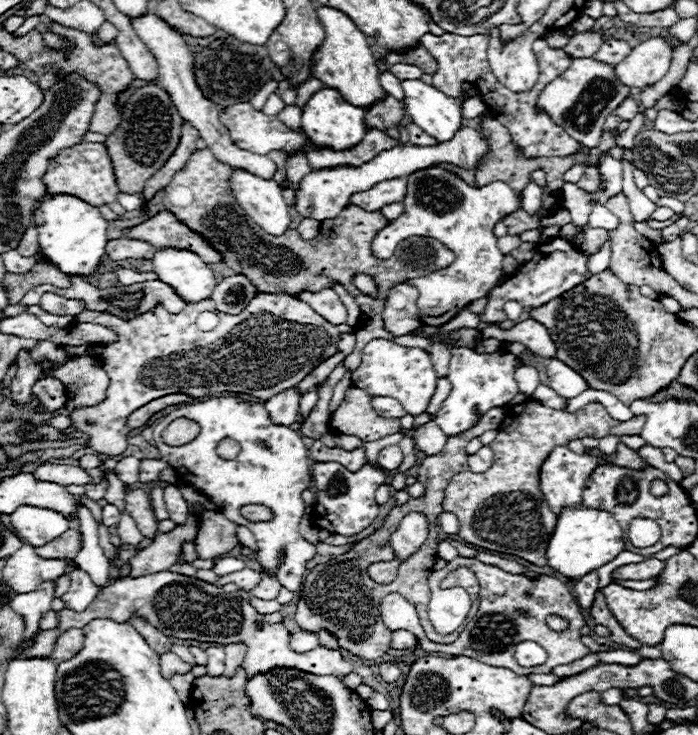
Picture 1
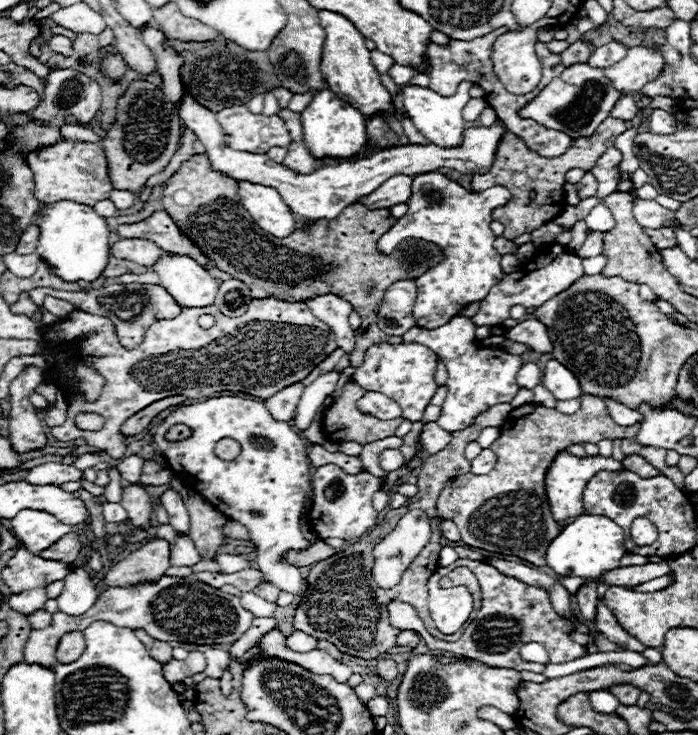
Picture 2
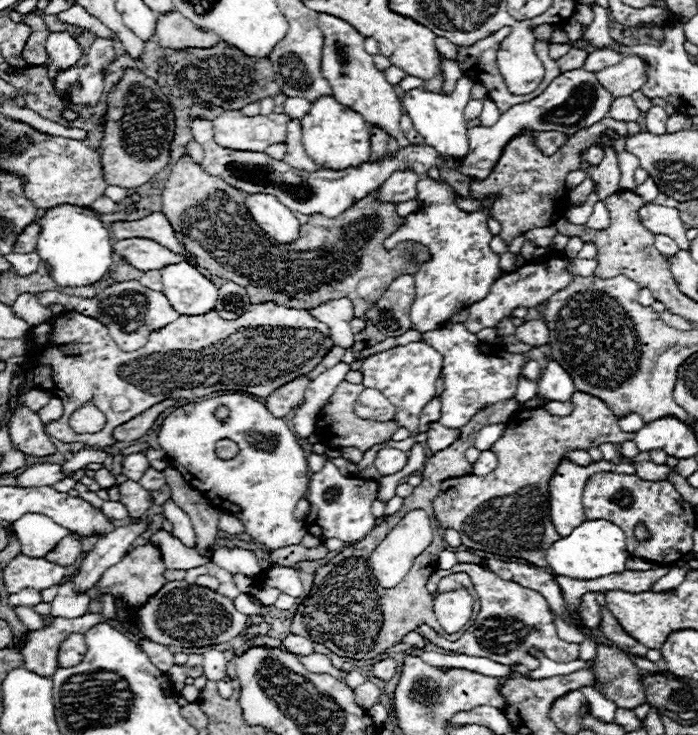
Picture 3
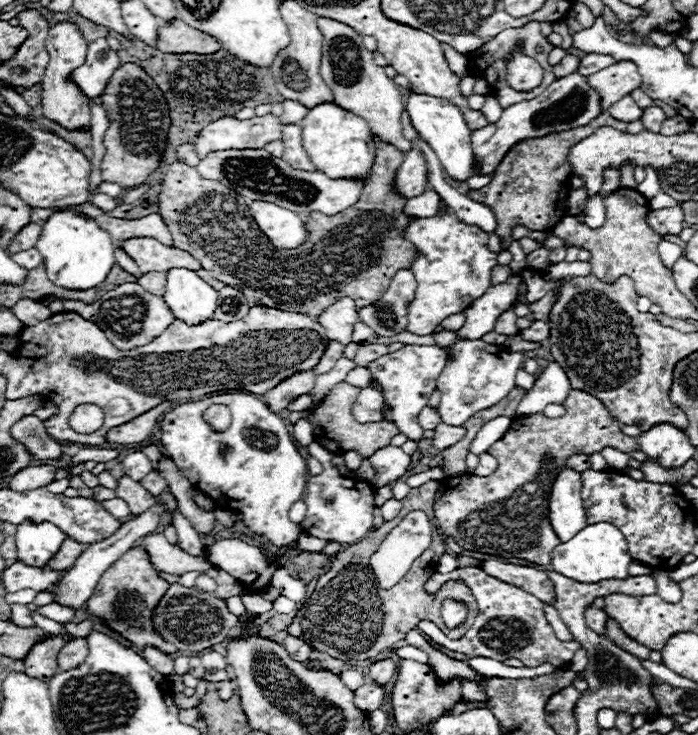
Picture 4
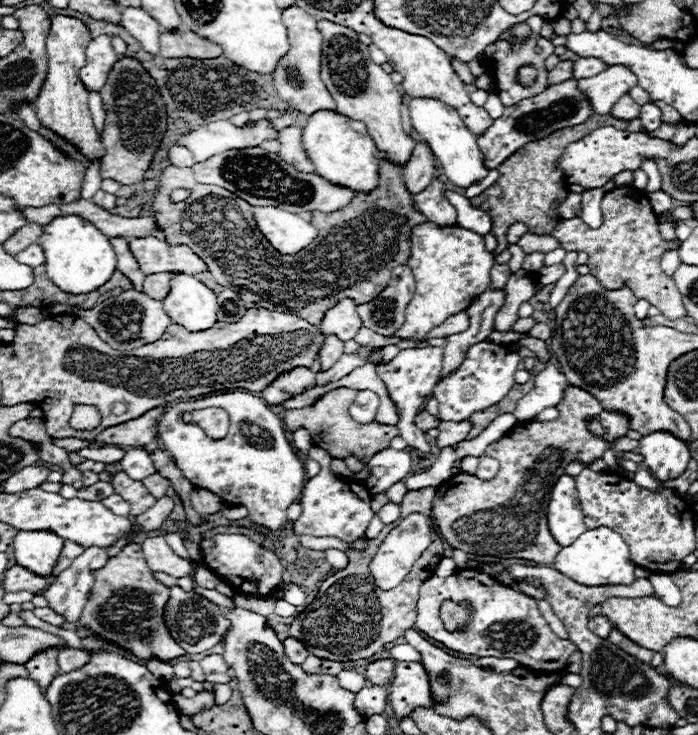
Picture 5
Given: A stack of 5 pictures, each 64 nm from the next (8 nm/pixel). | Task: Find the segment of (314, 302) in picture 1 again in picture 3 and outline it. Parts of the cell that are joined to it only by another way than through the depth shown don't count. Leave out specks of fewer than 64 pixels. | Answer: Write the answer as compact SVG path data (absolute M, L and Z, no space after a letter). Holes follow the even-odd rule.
M348 298L332 300L312 310L312 316L324 322L330 328L330 336L342 348L350 348L354 344L354 334L350 330L350 320L354 318L354 304Z

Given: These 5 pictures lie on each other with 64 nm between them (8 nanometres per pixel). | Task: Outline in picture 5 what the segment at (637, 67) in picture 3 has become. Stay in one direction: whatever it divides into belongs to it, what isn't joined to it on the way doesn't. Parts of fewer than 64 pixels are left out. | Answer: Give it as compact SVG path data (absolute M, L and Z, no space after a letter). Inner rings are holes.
M608 66L594 78L586 78L578 82L578 88L586 94L594 114L610 114L612 106L620 100L620 96L628 94L628 88L636 86L636 76L626 66Z

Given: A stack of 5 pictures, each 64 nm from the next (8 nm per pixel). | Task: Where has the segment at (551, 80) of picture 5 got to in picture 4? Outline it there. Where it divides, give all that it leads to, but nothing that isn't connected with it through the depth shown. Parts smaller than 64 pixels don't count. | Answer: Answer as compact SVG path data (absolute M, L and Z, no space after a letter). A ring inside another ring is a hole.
M568 54L568 56L564 56L564 58L554 66L554 76L556 76L556 78L564 78L564 76L576 72L578 64L580 64L580 58Z

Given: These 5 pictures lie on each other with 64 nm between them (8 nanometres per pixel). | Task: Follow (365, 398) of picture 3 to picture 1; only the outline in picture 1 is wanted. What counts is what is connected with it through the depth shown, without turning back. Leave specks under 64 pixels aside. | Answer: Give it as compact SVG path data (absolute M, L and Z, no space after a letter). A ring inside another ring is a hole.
M372 396L370 404L380 416L400 416L402 418L406 414L402 404L390 396Z

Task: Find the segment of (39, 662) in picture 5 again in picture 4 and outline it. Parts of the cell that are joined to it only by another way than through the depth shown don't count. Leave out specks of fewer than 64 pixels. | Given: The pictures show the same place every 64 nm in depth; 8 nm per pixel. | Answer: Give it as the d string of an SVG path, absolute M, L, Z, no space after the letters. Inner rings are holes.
M48 636L48 640L36 644L24 660L26 674L32 678L38 678L42 682L48 682L56 672L60 672L58 664L56 664L56 656L62 646L64 646L64 642L58 636Z

